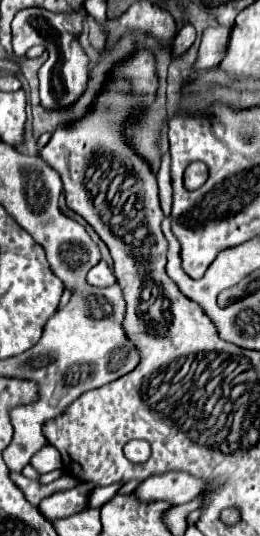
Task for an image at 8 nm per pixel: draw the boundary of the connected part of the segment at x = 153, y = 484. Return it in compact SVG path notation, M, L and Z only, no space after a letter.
M167 472L149 477L134 491L142 503L167 502L171 506L191 502L203 490L203 482L187 472Z

